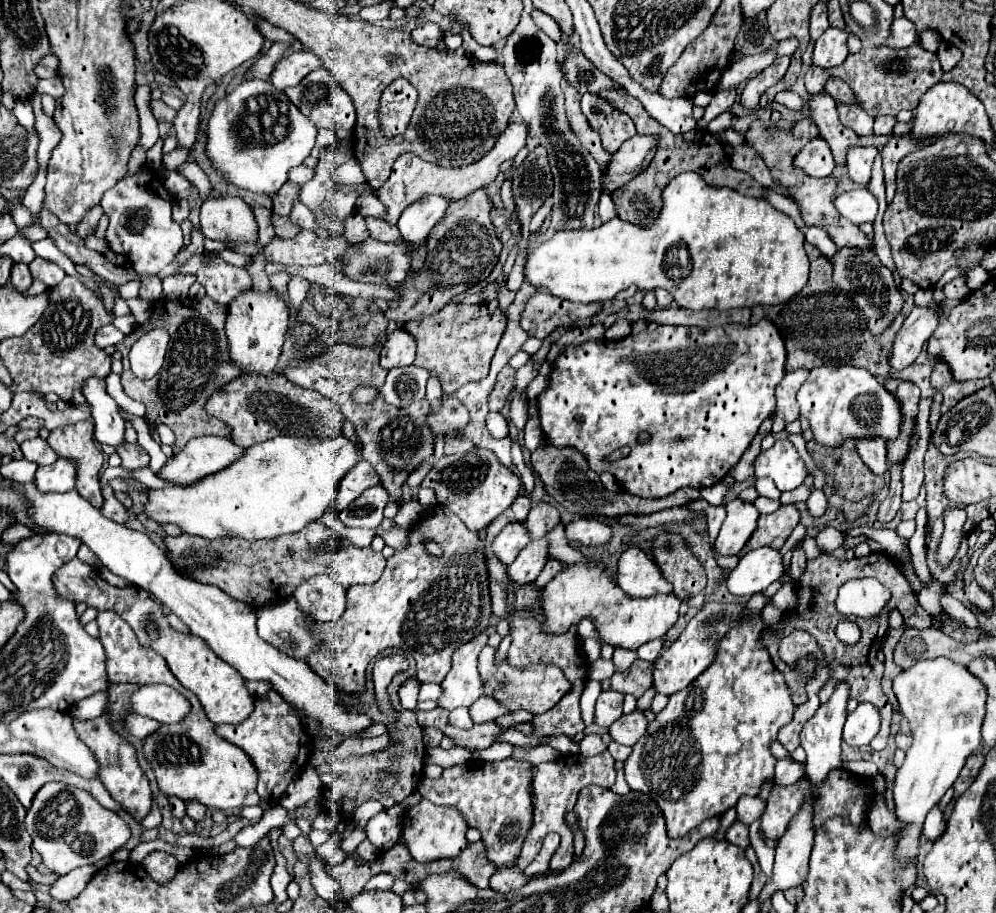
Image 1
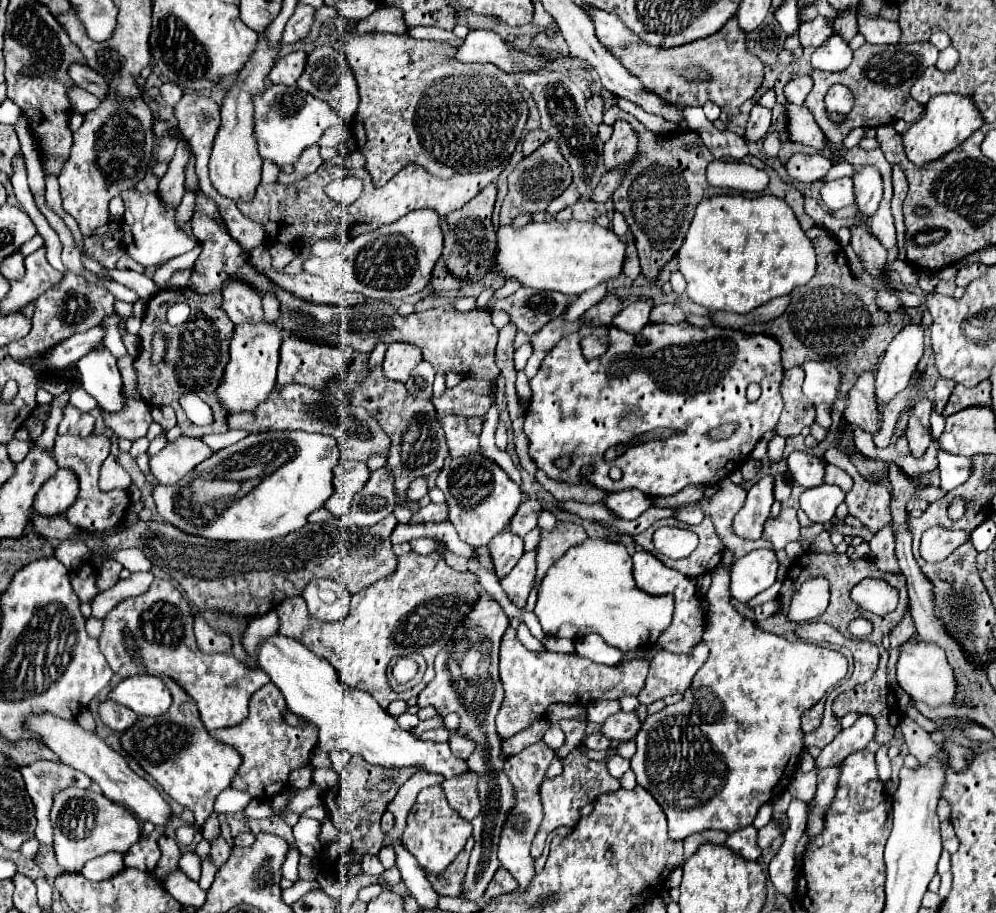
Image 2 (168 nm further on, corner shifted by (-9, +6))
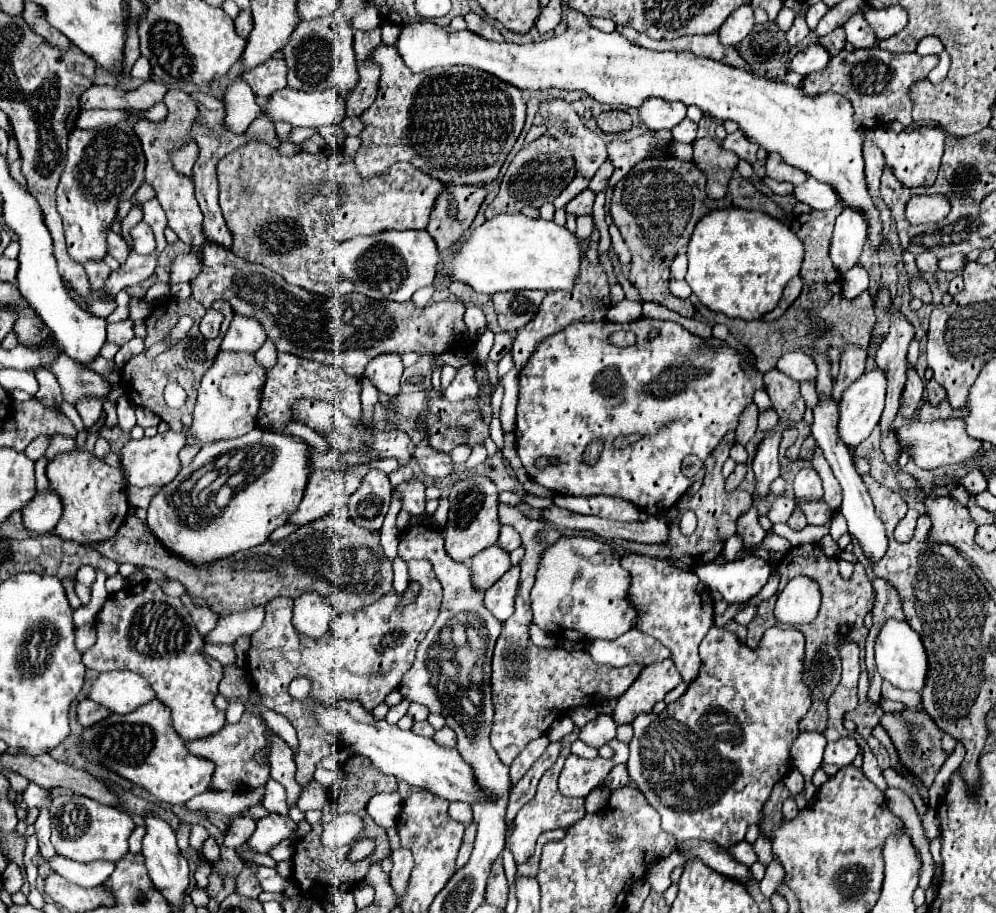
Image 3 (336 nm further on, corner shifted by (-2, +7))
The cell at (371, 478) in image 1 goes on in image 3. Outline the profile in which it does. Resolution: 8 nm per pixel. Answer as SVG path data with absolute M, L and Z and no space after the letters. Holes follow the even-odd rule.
M315 470L309 476L309 486L305 488L305 496L301 506L289 518L291 524L309 524L333 512L333 508L341 508L343 504L343 486L345 476L339 470Z

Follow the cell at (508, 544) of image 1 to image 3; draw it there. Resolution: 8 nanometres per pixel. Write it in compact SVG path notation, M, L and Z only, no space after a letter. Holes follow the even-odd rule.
M497 544L481 550L481 554L475 554L471 558L473 582L481 590L491 588L509 568L511 568L509 554L505 554L505 550L501 550Z

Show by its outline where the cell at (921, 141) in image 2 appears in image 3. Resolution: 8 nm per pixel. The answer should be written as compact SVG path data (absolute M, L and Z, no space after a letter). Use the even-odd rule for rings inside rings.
M921 126L921 128L913 128L913 130L903 130L899 134L885 132L883 128L865 130L865 140L871 140L873 144L877 144L883 150L895 176L905 186L931 186L935 182L937 170L941 164L941 156L943 156L945 138L947 138L947 132L941 130L939 126Z

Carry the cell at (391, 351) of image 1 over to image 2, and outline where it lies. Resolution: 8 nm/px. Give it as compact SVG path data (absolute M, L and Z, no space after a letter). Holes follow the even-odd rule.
M392 343L386 351L384 363L382 363L382 371L384 377L390 381L400 381L406 383L410 371L416 367L416 363L420 363L420 349L412 347L408 343Z

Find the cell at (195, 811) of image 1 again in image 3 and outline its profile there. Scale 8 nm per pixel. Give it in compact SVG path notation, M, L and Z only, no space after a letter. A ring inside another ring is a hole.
M209 836L205 842L203 842L203 856L209 860L209 862L217 862L219 860L219 846L215 842L213 836Z

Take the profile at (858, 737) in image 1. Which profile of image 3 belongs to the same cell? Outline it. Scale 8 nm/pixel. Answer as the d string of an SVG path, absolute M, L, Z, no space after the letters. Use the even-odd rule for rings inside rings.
M841 738L833 744L827 744L823 754L823 764L835 764L839 768L851 764L859 752L855 738Z

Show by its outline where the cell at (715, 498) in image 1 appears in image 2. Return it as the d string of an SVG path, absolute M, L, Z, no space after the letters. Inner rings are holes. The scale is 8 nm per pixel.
M764 475L748 491L744 507L734 517L734 531L742 539L760 539L764 523L774 503L774 477Z

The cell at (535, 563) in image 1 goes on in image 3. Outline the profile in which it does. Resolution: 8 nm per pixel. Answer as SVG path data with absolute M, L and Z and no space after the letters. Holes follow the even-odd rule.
M511 566L511 570L505 572L499 578L499 582L495 582L485 592L485 606L501 622L513 616L513 598L517 592L517 582L519 582L519 566Z

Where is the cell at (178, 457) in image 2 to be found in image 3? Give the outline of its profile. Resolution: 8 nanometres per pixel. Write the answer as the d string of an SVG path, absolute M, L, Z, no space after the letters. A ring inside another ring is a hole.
M165 432L165 434L155 434L153 438L143 438L143 440L131 440L127 446L121 450L121 460L127 470L127 482L129 486L145 488L145 486L165 486L169 484L177 472L181 470L181 460L179 452L185 446L185 434L181 432Z

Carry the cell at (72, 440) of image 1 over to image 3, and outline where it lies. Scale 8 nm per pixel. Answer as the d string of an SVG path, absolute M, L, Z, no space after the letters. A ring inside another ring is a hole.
M73 450L69 454L57 454L57 458L53 458L47 466L47 478L63 502L63 516L55 526L55 534L63 540L79 544L109 540L129 514L123 474L95 458L91 452Z

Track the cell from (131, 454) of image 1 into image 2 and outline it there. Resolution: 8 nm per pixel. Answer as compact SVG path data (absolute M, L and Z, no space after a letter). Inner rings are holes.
M126 397L124 407L118 413L110 413L102 409L102 417L106 427L110 427L118 437L126 437L130 441L144 437L148 425L152 423L148 405L138 397Z

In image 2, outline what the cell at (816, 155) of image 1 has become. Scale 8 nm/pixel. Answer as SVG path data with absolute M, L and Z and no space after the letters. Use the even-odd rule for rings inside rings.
M796 153L786 161L788 175L802 183L812 183L822 179L830 167L832 167L832 161L820 153L814 153L814 155Z

